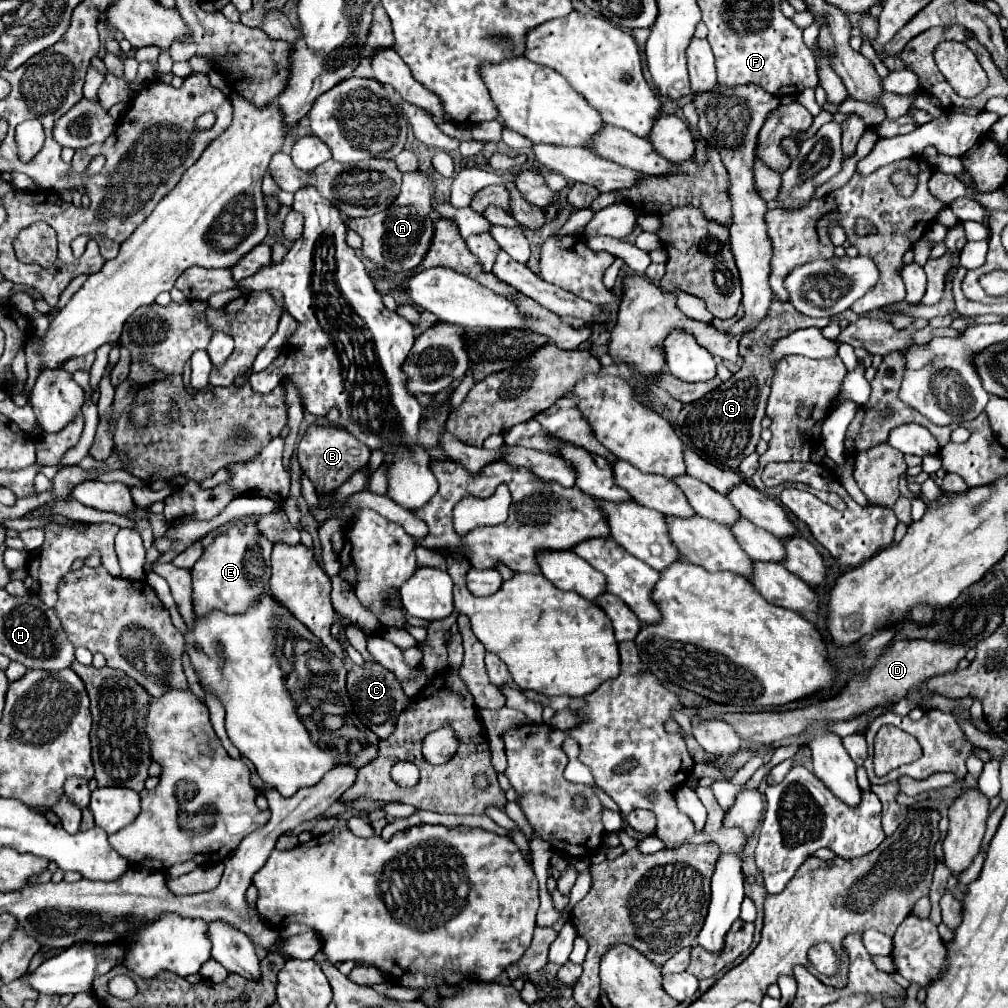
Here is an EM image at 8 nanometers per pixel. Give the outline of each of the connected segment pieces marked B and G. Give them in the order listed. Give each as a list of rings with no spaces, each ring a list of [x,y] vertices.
[[[308,427],[300,445],[298,445],[298,461],[302,465],[304,475],[314,483],[318,495],[334,493],[342,483],[346,483],[356,471],[368,465],[368,449],[350,433],[338,427]]]
[[[776,295],[772,299],[774,301],[764,321],[740,339],[740,353],[744,357],[742,369],[734,373],[728,381],[724,381],[718,389],[714,389],[714,393],[708,393],[706,397],[702,397],[702,401],[684,405],[684,409],[678,415],[678,427],[688,441],[686,445],[694,453],[698,453],[698,457],[722,469],[738,469],[740,461],[748,457],[750,453],[754,453],[756,443],[760,441],[760,431],[762,431],[760,421],[766,415],[766,403],[768,403],[770,383],[774,375],[774,365],[766,361],[764,351],[778,337],[786,337],[796,329],[804,329],[810,325],[816,325],[818,329],[822,329],[830,323],[830,319],[802,317],[802,313],[794,311],[790,303],[778,301]]]

